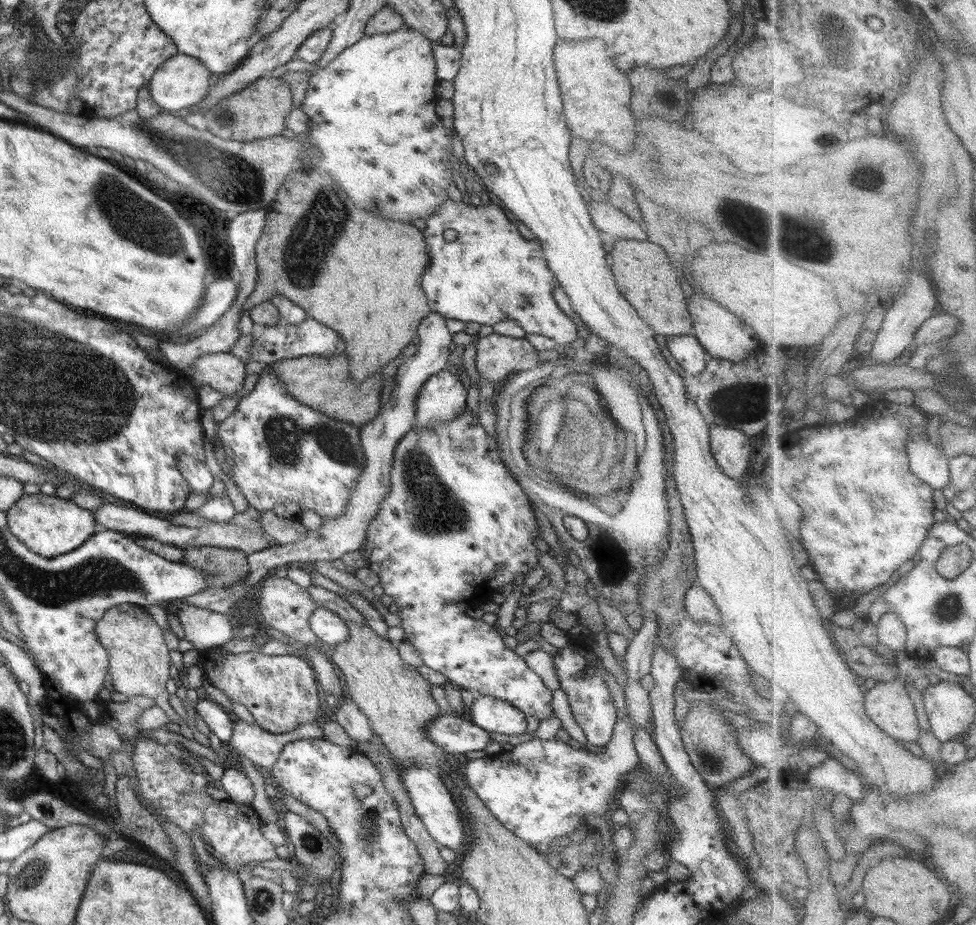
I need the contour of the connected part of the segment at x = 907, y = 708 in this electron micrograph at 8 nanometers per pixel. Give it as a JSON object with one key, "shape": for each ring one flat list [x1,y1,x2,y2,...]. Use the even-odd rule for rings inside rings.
{"shape":[[908,678,878,682,867,692,866,709,878,727,904,742,918,742,921,735,916,704,906,686]]}

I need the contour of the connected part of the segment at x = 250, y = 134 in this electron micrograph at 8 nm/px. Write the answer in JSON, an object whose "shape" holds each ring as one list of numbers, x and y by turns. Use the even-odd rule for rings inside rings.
{"shape":[[273,76,257,78,246,88,211,105,205,112,207,130,226,140,250,142,280,135,286,128,284,118,293,109,288,81]]}

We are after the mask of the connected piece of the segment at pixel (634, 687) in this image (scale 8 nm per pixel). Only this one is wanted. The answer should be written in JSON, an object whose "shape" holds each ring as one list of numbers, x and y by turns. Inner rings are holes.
{"shape":[[653,612,644,614,642,628,635,632,636,636,626,648,624,659,628,684,624,688,628,718,617,720,606,747,583,751,562,741,542,740,533,736,512,750,471,759,466,764,464,774,469,788,492,815,530,846,550,846,562,836,581,832,580,824,588,814,598,814,604,820,610,810,610,800,620,786,622,774,628,774,638,767,639,756,632,742,634,732,638,728,650,730,652,727,651,701,648,693,642,691,639,679,651,673,657,626,657,616]]}

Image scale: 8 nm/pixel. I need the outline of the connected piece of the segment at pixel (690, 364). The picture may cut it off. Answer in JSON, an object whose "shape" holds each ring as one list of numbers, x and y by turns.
{"shape":[[693,334,666,337,666,346,686,373,697,375,705,369,708,354]]}

